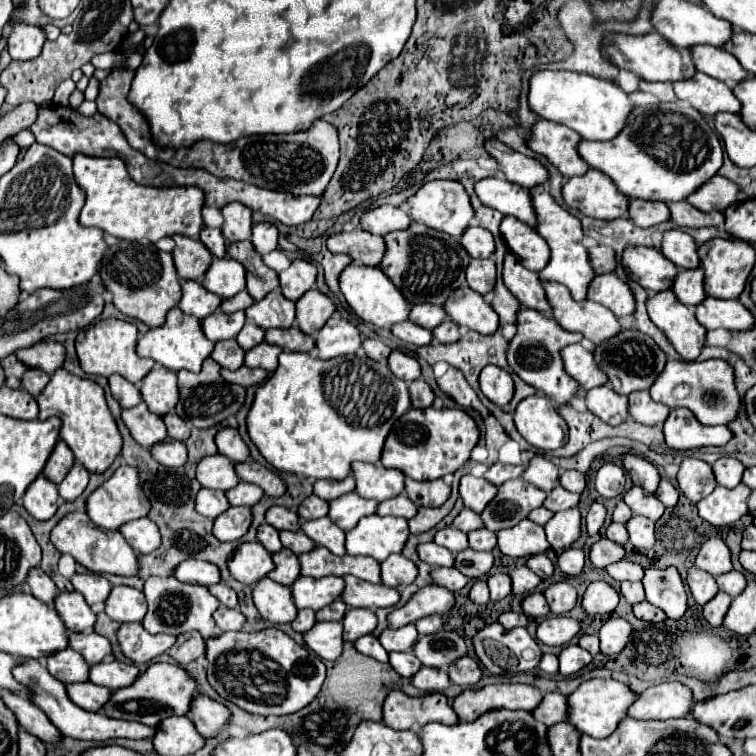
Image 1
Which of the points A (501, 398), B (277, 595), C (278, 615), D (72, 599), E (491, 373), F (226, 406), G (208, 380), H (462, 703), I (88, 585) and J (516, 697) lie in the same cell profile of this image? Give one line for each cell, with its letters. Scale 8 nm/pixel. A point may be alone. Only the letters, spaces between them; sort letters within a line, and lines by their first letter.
A E
B C
D
F G
H J
I

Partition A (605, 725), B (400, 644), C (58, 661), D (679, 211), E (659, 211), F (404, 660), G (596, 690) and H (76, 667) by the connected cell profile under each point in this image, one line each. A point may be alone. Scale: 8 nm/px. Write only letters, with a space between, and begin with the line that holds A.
A G
B
C H
D
E
F

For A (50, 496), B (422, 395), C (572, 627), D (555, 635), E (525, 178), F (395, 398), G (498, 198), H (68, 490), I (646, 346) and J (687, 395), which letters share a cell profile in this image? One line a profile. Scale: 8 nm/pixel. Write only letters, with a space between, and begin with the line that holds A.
A
B
C D
E
F
G
H
I
J

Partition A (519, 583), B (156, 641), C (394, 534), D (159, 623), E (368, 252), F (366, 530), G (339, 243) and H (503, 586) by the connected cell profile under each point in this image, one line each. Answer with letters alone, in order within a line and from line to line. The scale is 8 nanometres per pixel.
A
B
C F
D
E G
H

